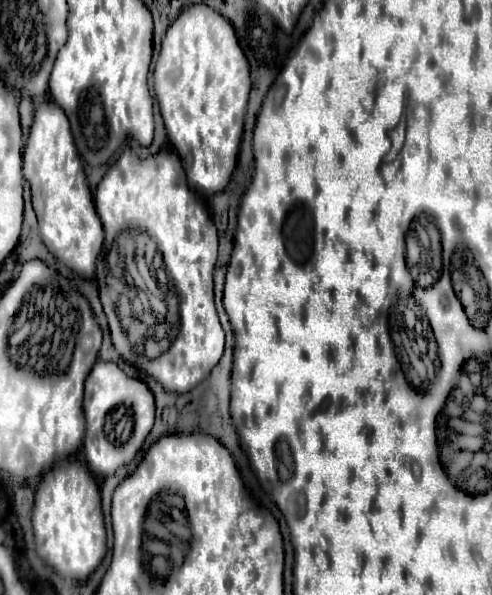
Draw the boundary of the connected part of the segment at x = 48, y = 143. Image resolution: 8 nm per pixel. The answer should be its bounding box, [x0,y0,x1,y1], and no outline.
[24,99,104,277]

